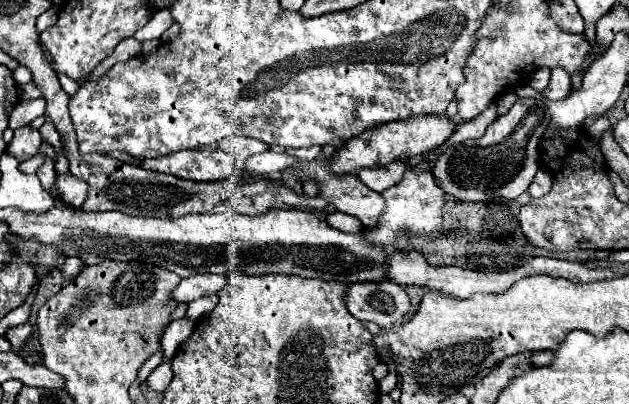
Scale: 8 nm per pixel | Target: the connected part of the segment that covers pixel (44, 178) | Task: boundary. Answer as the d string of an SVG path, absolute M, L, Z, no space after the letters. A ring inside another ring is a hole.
M47 158L47 160L45 160L45 166L41 166L41 170L37 170L37 176L39 176L43 188L53 194L55 182L57 182L57 174L55 174L55 166L53 166L51 158Z

